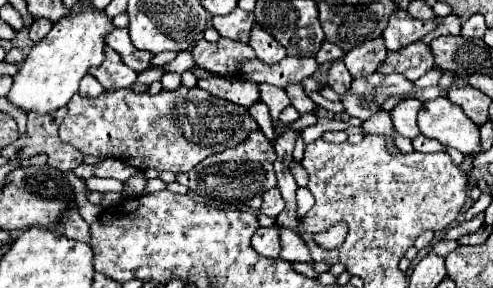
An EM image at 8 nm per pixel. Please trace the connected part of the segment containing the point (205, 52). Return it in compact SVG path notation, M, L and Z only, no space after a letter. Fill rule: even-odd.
M220 38L218 42L200 40L192 50L192 58L198 66L210 72L216 72L220 76L236 76L238 64L252 60L256 56L248 44Z

